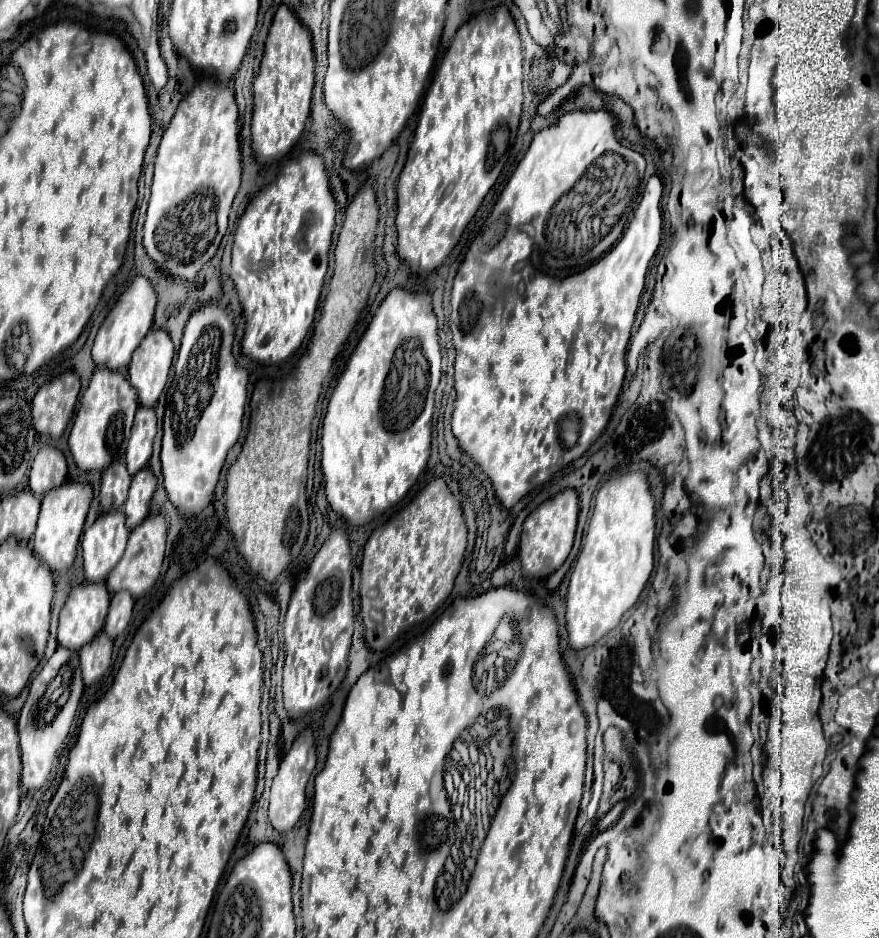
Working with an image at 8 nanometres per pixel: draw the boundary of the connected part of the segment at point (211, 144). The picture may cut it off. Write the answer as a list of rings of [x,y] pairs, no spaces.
[[[201,81],[195,89],[179,103],[169,127],[159,143],[159,153],[155,159],[155,175],[151,187],[151,199],[145,215],[143,227],[143,247],[153,263],[183,281],[195,281],[201,267],[217,253],[219,243],[225,235],[231,203],[241,181],[241,151],[239,137],[235,135],[237,105],[231,89],[221,81]]]

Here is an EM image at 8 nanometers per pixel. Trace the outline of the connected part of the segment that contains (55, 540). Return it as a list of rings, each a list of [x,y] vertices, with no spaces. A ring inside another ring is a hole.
[[[67,481],[59,489],[51,489],[51,493],[47,493],[47,497],[43,499],[39,523],[33,539],[35,539],[35,553],[47,563],[51,571],[63,571],[73,565],[91,497],[93,497],[93,491],[87,483]]]

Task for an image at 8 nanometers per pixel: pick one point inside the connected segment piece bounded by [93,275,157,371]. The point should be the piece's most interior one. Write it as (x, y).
(128, 322)

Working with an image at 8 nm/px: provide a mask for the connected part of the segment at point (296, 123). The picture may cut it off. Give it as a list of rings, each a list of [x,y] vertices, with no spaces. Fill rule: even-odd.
[[[281,5],[273,17],[273,25],[265,41],[261,69],[253,83],[255,107],[251,123],[251,141],[255,157],[261,163],[285,157],[301,137],[309,119],[309,105],[313,95],[313,69],[315,57],[311,35],[307,27],[295,17],[295,13],[287,5]]]

